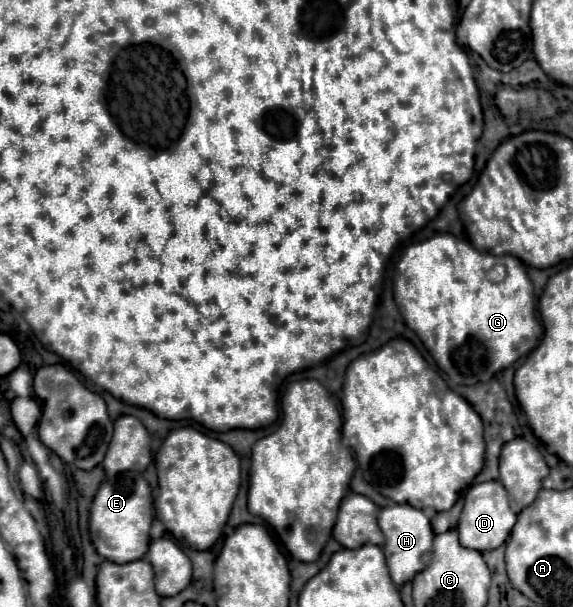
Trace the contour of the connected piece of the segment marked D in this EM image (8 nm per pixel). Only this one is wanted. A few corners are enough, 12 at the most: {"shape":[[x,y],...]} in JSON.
{"shape":[[498,480],[472,484],[458,522],[478,552],[506,542],[516,514]]}

